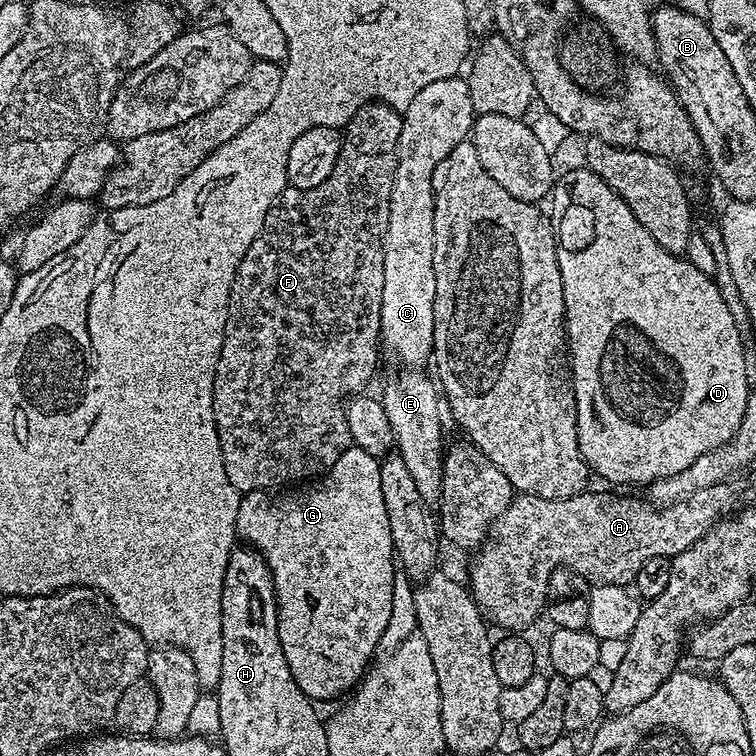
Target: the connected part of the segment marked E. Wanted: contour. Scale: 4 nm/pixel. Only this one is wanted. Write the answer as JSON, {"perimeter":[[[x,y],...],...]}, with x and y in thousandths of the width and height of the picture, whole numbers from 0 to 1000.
{"perimeter":[[[537,489],[533,497],[519,503],[508,513],[505,533],[511,542],[513,565],[521,575],[521,593],[537,611],[537,622],[542,622],[558,659],[573,669],[581,668],[585,653],[585,627],[587,626],[587,566],[582,562],[582,540],[577,536],[579,513],[563,499],[548,489]]]}

